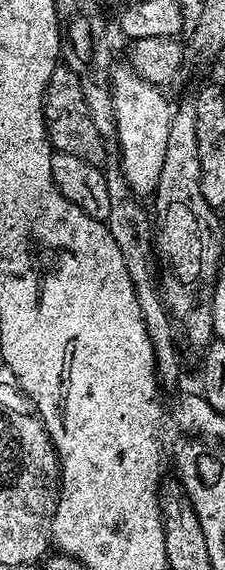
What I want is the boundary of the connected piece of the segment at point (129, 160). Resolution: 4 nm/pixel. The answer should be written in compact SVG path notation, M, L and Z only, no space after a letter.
M116 65L111 72L111 92L113 100L113 111L116 113L116 134L114 141L119 142L118 165L122 167L125 180L131 186L136 196L154 195L155 185L161 176L161 168L165 164L165 144L169 144L169 124L173 108L167 104L167 98L160 87L147 82L135 72L131 66Z

